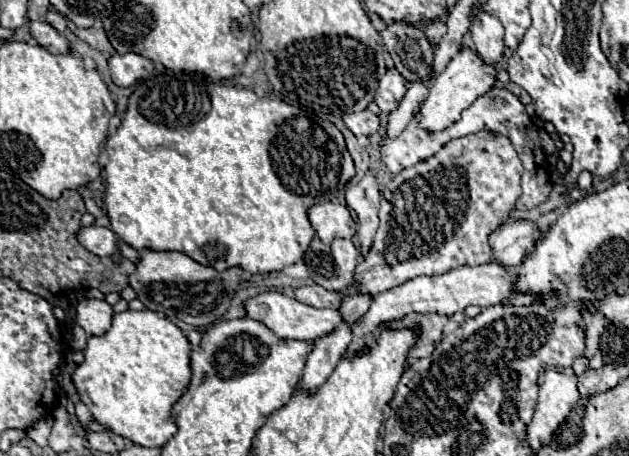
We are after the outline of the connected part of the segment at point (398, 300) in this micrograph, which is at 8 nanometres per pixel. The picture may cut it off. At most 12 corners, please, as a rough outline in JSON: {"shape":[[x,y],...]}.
{"shape":[[502,265],[458,267],[378,293],[352,323],[364,339],[408,313],[530,305]]}

